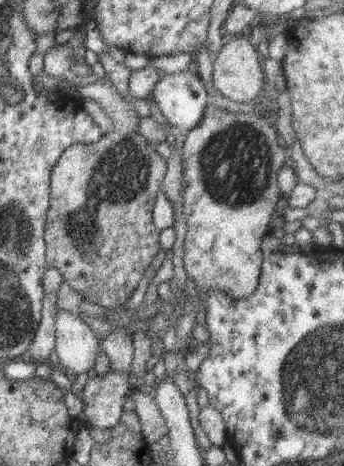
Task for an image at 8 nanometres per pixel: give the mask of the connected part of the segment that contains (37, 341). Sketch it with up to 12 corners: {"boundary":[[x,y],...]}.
{"boundary":[[57,292],[43,295],[41,320],[27,358],[56,348]]}

